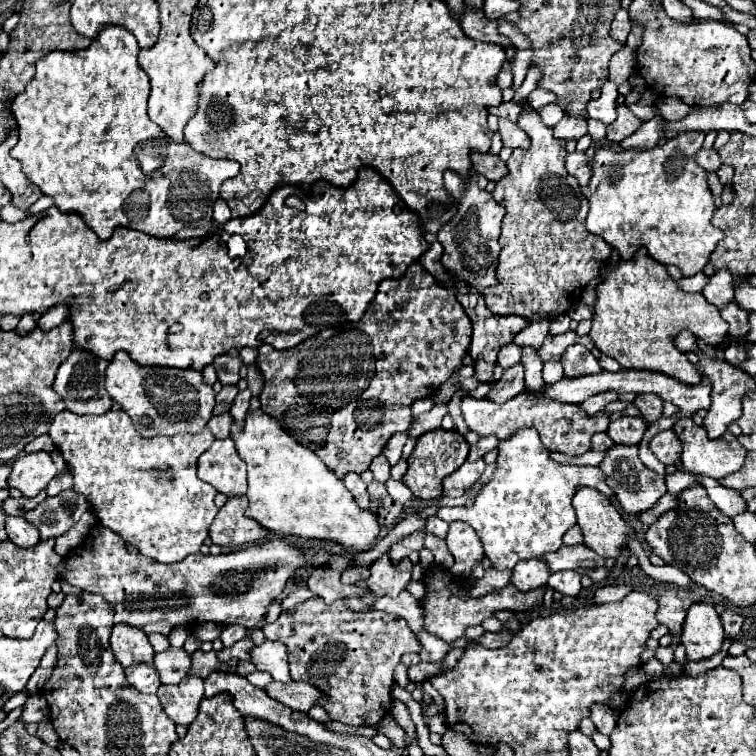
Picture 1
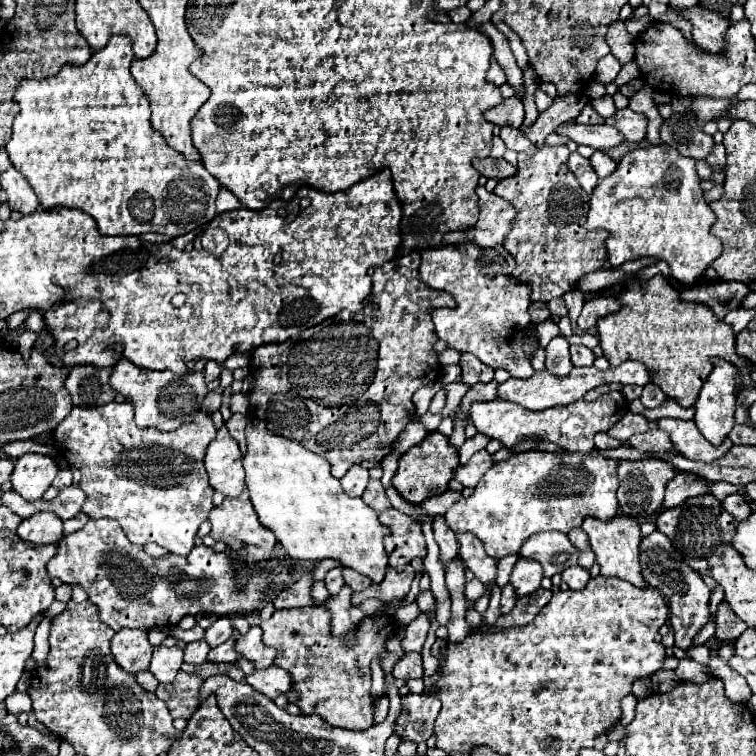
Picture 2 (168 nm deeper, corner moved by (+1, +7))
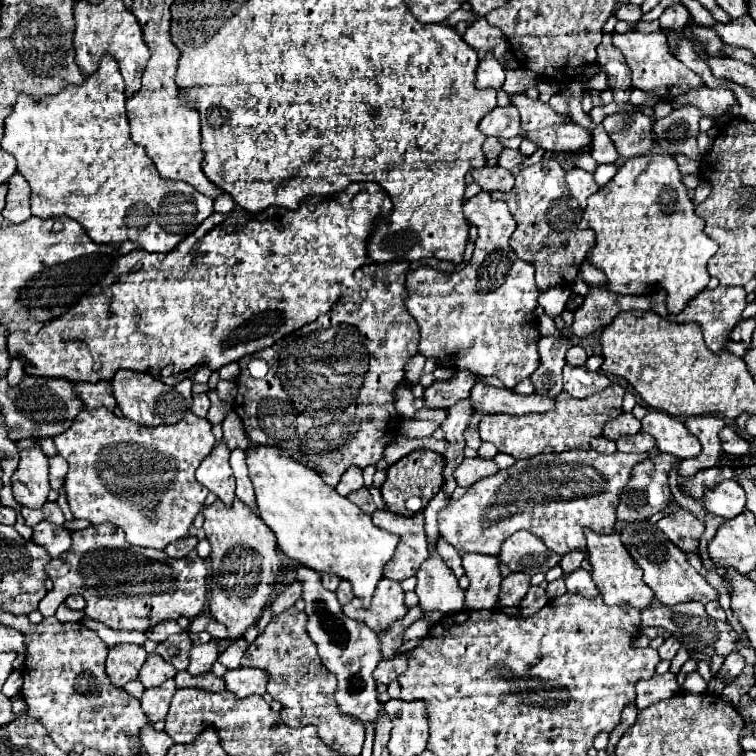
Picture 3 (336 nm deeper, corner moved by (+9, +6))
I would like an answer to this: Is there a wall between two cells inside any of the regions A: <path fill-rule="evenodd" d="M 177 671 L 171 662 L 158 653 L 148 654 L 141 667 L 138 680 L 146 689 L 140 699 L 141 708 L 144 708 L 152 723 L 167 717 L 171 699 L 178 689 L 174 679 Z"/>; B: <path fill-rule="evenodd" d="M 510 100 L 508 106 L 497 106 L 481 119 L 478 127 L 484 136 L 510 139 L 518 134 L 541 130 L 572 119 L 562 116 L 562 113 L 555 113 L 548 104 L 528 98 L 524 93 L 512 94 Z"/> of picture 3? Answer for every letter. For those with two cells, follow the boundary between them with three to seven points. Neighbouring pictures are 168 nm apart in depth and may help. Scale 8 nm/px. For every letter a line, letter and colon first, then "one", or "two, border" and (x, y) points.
A: two, border (173, 678), (170, 677), (163, 683), (146, 689)
B: two, border (511, 104), (516, 108), (519, 116), (519, 127), (523, 133)

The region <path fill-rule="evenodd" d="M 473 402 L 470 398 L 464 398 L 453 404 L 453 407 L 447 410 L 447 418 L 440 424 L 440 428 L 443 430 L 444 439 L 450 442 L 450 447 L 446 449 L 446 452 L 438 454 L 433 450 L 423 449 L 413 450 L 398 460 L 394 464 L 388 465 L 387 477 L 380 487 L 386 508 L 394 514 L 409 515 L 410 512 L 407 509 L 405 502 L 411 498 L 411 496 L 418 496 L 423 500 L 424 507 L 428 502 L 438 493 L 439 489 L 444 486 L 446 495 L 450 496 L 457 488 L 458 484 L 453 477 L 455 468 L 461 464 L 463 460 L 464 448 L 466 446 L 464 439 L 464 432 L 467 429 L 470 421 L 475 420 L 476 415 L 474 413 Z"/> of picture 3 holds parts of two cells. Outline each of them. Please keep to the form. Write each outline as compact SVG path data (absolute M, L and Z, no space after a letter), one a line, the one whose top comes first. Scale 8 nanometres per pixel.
M464 398L453 404L447 410L447 418L440 424L443 430L444 439L450 442L450 447L443 453L446 465L444 469L444 490L450 496L457 488L458 484L453 477L455 468L463 460L464 448L466 446L464 432L470 421L475 420L473 402L470 398Z
M423 449L413 450L398 460L394 464L388 465L387 477L380 487L386 508L394 514L409 515L410 512L407 509L405 502L411 498L411 496L418 496L423 500L424 507L428 502L438 493L439 489L444 485L444 469L446 461L442 454L433 452L433 450Z

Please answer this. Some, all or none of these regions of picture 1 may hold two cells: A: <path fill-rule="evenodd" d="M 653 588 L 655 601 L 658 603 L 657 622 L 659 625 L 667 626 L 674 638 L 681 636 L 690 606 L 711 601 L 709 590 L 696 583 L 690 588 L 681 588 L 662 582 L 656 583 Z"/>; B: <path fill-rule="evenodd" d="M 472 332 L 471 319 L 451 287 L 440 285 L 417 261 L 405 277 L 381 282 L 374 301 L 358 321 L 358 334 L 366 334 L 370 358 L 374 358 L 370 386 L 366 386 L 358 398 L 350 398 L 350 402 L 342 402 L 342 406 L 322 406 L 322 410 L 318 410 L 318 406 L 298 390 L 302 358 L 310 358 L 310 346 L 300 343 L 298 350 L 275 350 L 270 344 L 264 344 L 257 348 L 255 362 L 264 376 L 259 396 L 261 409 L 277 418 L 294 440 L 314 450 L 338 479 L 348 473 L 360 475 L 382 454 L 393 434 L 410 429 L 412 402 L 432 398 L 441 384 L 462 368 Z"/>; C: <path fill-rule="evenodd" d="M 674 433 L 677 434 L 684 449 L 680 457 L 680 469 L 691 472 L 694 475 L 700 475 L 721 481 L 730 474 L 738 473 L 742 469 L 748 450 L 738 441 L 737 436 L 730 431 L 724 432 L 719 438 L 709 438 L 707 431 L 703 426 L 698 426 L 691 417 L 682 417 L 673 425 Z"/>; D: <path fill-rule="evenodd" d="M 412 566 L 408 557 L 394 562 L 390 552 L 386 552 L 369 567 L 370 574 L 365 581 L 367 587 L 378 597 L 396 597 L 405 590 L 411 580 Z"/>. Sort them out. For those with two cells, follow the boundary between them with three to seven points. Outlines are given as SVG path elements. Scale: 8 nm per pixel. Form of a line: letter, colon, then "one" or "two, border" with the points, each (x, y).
A: one
B: one
C: one
D: one

